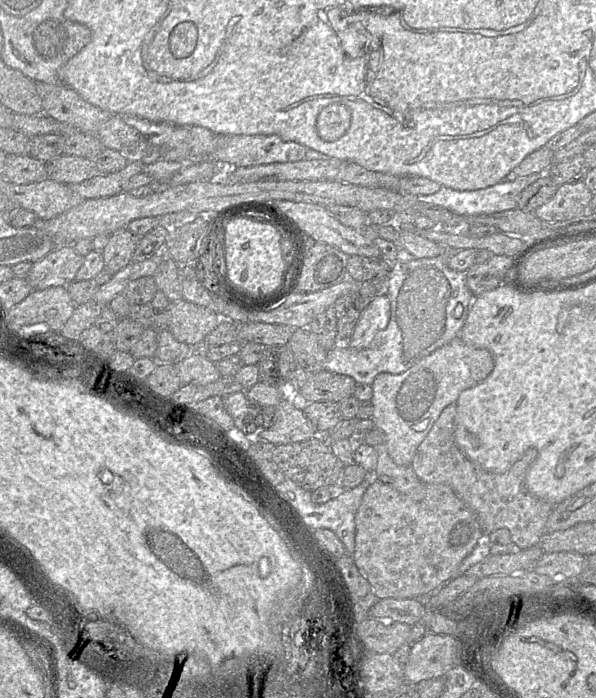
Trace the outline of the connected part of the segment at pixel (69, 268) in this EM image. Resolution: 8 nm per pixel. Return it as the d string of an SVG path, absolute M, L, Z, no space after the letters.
M73 246L55 247L48 255L32 264L27 277L33 291L67 287L83 264L84 258Z

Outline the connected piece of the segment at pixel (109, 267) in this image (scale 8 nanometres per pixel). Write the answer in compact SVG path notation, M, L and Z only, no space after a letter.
M126 228L119 229L109 235L102 252L105 270L111 274L116 274L128 266L132 262L138 240L139 238Z

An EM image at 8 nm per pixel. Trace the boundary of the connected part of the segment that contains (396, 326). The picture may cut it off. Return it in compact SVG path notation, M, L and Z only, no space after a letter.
M446 250L445 254L432 258L402 256L393 262L390 274L385 280L385 294L390 301L390 319L387 327L379 331L364 349L357 350L346 343L337 343L328 350L324 369L350 376L356 383L372 385L378 374L401 374L425 356L459 337L475 296L466 285L466 273L452 270L447 265L448 255L451 253Z

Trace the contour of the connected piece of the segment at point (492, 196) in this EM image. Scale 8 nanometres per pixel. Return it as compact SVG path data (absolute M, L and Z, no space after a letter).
M540 175L501 180L479 189L456 189L449 186L429 195L417 196L418 201L441 206L457 215L491 214L517 208L521 192Z

